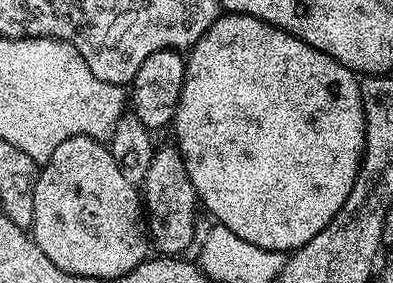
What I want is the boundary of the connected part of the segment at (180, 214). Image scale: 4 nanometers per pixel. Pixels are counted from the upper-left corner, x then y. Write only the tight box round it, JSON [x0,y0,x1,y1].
[142,144,198,256]

